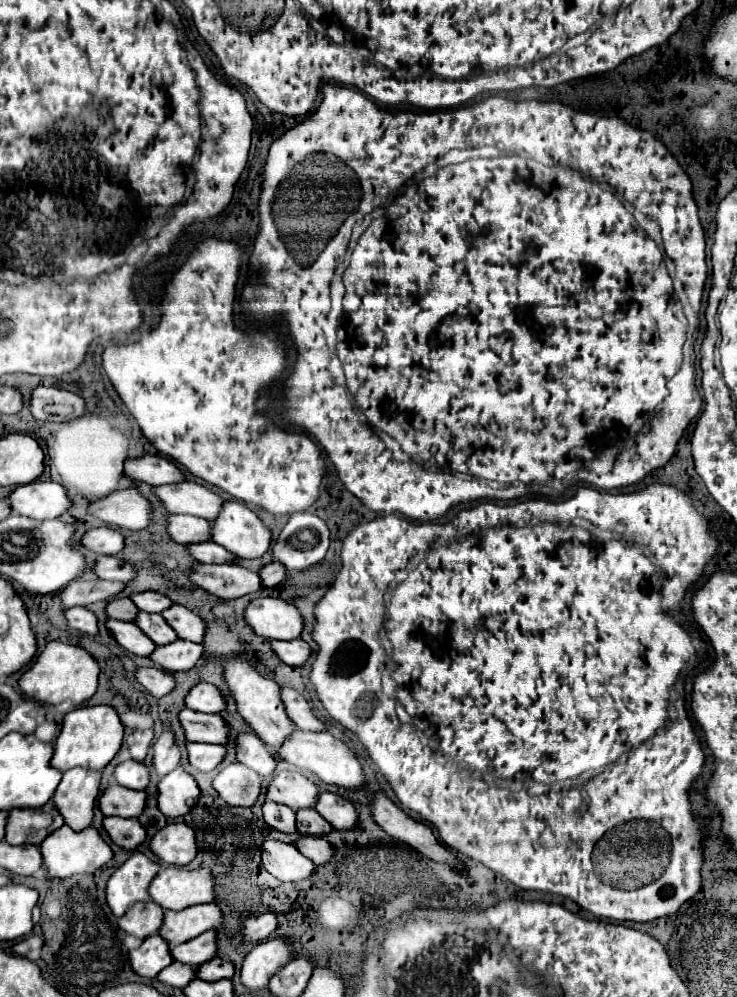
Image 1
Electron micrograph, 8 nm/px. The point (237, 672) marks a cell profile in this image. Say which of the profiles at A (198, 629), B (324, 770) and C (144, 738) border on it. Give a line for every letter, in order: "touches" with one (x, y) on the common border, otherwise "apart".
A: apart
B: touches (285, 740)
C: apart

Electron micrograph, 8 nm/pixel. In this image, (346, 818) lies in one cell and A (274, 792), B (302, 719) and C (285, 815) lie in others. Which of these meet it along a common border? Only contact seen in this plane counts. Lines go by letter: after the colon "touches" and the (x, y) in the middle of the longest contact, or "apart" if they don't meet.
A: touches (317, 800)
B: apart
C: apart

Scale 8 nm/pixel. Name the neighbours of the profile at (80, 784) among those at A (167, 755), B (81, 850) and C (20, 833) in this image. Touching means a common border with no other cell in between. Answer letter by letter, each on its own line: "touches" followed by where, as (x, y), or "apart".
A: apart
B: touches (74, 829)
C: touches (54, 805)

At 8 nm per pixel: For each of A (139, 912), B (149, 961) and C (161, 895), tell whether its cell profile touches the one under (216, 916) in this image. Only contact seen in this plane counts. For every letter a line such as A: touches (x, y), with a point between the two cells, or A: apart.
A: touches (162, 921)
B: touches (165, 939)
C: touches (189, 906)

